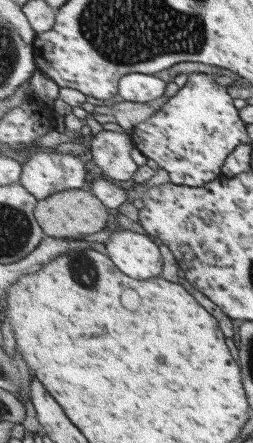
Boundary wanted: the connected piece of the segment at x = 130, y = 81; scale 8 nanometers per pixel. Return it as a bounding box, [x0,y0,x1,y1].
[119,73,168,103]

